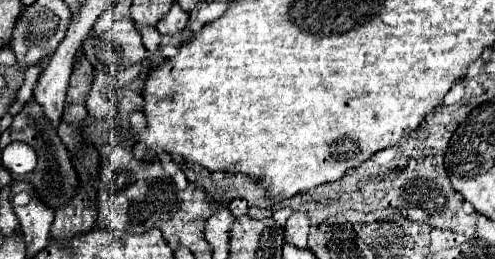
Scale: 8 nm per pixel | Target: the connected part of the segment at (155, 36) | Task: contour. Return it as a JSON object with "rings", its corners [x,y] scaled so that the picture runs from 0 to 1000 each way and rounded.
{"rings":[[[285,108],[281,116],[285,139],[289,139],[289,170],[301,201],[317,201],[321,193],[321,170],[325,170],[325,131],[313,116],[313,108]]]}

